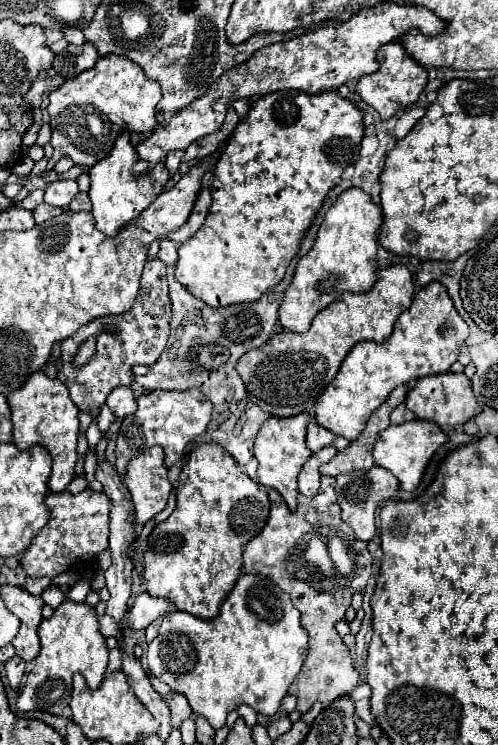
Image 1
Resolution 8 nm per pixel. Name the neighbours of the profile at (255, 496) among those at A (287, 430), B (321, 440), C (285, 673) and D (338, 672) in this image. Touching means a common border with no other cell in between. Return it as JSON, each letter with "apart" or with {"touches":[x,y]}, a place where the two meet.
{"A":{"touches":[261,484]},"B":"apart","C":{"touches":[219,606]},"D":{"touches":[259,532]}}

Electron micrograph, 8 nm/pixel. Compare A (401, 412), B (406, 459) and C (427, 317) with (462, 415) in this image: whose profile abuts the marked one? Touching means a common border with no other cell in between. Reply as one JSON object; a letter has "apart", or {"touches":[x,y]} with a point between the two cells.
{"A":{"touches":[411,410]},"B":{"touches":[433,423]},"C":{"touches":[432,374]}}

